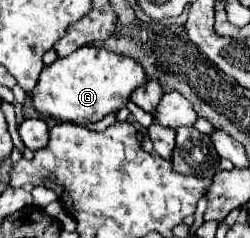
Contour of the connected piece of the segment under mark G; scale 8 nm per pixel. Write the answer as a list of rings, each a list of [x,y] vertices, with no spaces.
[[[82,46],[70,56],[58,58],[54,64],[42,70],[32,92],[32,104],[44,116],[84,126],[124,108],[130,100],[130,94],[146,84],[146,80],[148,76],[144,68],[134,58],[94,46]]]

